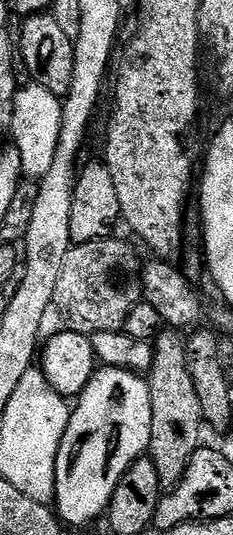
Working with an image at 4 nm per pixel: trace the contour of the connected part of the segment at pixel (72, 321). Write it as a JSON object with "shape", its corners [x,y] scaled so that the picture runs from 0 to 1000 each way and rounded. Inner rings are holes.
{"shape":[[[498,443],[313,458],[266,493],[232,570],[266,583],[279,604],[335,624],[391,628],[421,621],[528,617],[558,576],[614,559],[609,482],[584,477],[558,454]]]}

